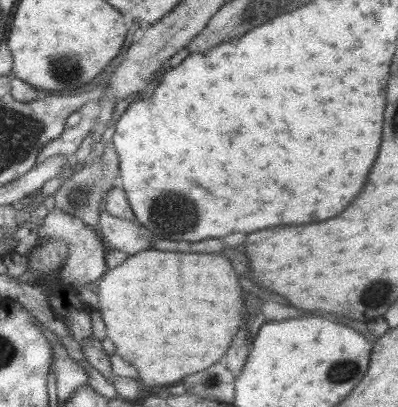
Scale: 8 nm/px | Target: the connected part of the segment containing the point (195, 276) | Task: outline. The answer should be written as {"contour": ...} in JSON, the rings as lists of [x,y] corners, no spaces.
{"contour":[[[155,248],[142,250],[134,255],[128,255],[127,258],[118,267],[113,267],[107,270],[100,278],[100,285],[98,285],[98,300],[99,300],[99,311],[104,323],[106,325],[106,333],[110,338],[110,341],[114,343],[116,347],[115,353],[120,355],[124,361],[127,361],[136,367],[140,380],[144,386],[154,385],[166,385],[177,384],[182,377],[186,375],[192,375],[199,371],[204,371],[206,367],[214,365],[216,361],[220,361],[220,357],[226,353],[226,349],[230,347],[230,341],[234,337],[234,333],[238,331],[238,327],[242,325],[242,319],[246,315],[244,311],[244,305],[242,305],[242,289],[238,285],[238,279],[236,279],[236,273],[230,265],[230,261],[222,255],[208,255],[208,253],[197,253],[197,252],[172,252],[172,251],[161,251]]]}

